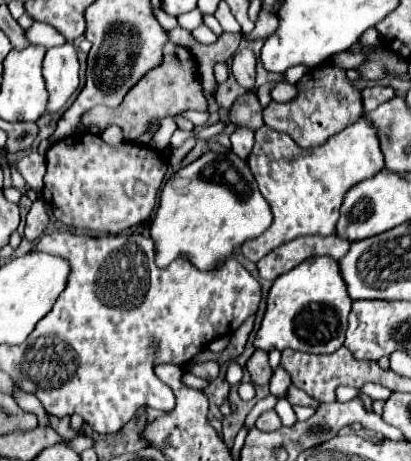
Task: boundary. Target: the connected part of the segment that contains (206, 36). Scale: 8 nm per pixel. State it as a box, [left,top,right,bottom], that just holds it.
[193,25,217,45]

